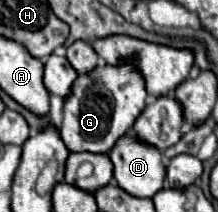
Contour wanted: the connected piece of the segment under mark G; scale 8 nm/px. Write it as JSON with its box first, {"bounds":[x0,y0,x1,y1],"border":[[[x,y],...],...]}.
{"bounds":[59,64,145,154],"border":[[[131,64],[97,66],[89,74],[81,74],[73,84],[73,94],[65,100],[63,122],[59,126],[61,140],[69,152],[93,152],[107,154],[117,138],[125,136],[141,110],[145,108],[145,82]]]}

